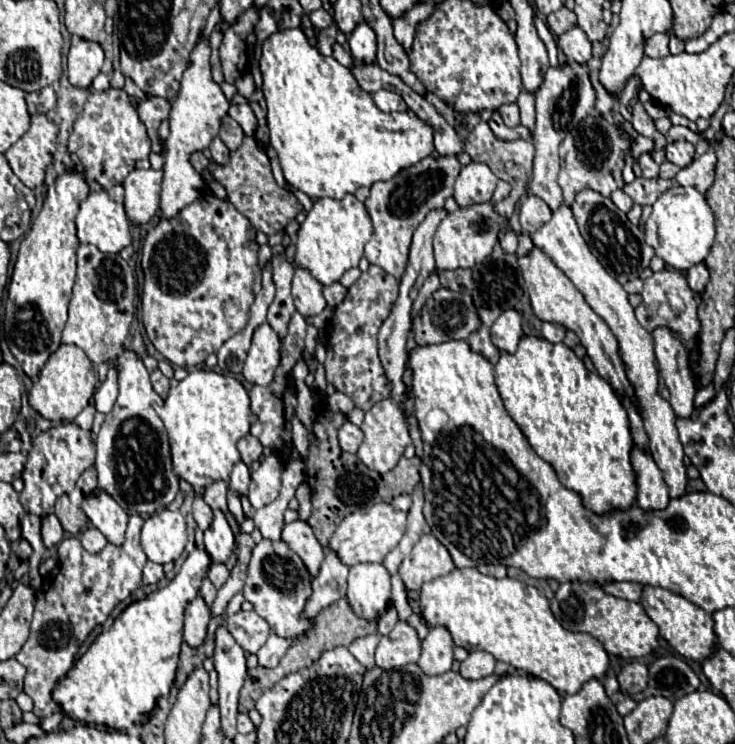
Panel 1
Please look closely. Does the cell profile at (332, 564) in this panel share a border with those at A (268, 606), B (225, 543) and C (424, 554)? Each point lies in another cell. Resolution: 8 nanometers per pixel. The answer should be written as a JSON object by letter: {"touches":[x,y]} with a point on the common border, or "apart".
{"A":{"touches":[307,601]},"B":"apart","C":"apart"}

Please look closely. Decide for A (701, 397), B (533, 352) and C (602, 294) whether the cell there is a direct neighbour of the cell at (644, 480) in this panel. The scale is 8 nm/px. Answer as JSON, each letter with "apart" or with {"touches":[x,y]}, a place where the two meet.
{"A":"apart","B":{"touches":[632,473]},"C":{"touches":[661,471]}}

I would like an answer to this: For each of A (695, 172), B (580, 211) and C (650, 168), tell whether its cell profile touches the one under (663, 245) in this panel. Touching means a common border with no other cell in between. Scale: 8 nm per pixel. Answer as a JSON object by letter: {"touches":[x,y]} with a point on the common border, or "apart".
{"A":{"touches":[689,186]},"B":{"touches":[647,242]},"C":"apart"}

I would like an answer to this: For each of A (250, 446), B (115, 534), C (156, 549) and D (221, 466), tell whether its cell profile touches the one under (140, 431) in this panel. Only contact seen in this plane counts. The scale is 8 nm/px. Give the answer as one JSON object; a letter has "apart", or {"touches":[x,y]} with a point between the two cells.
{"A":"apart","B":{"touches":[113,499]},"C":{"touches":[157,511]},"D":{"touches":[169,443]}}

